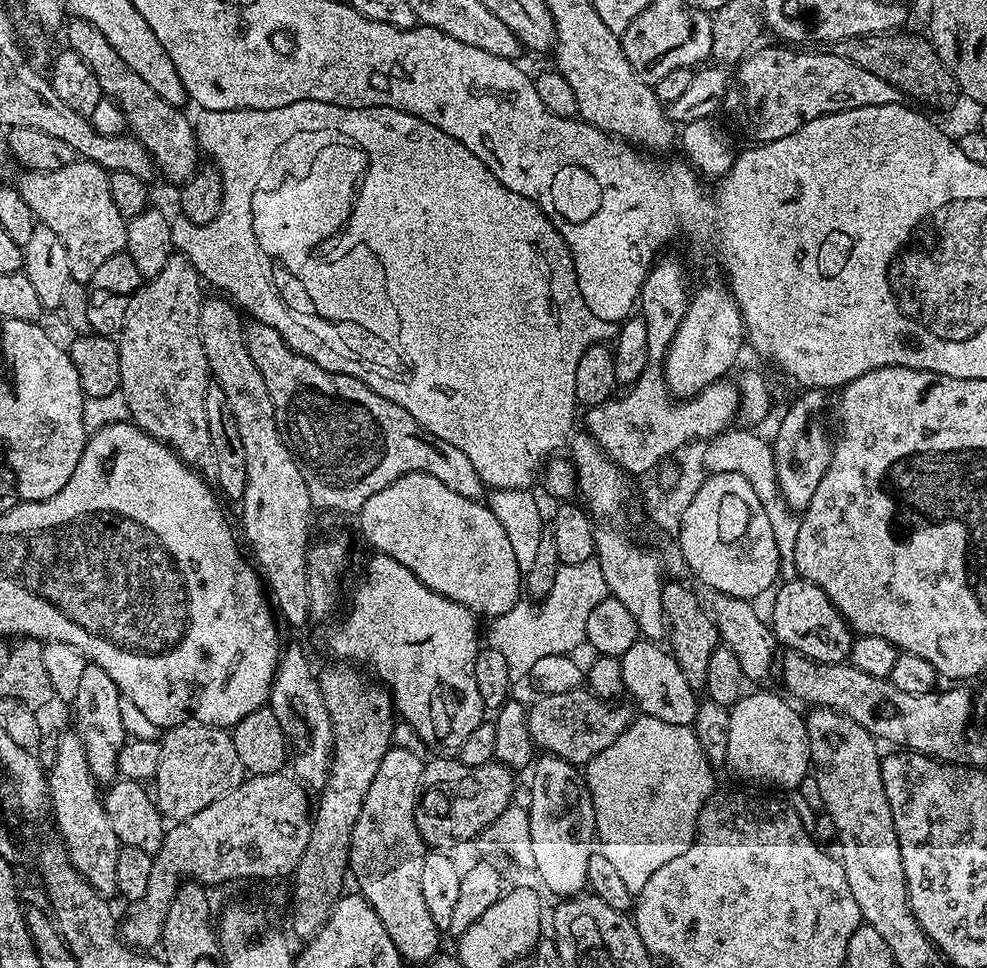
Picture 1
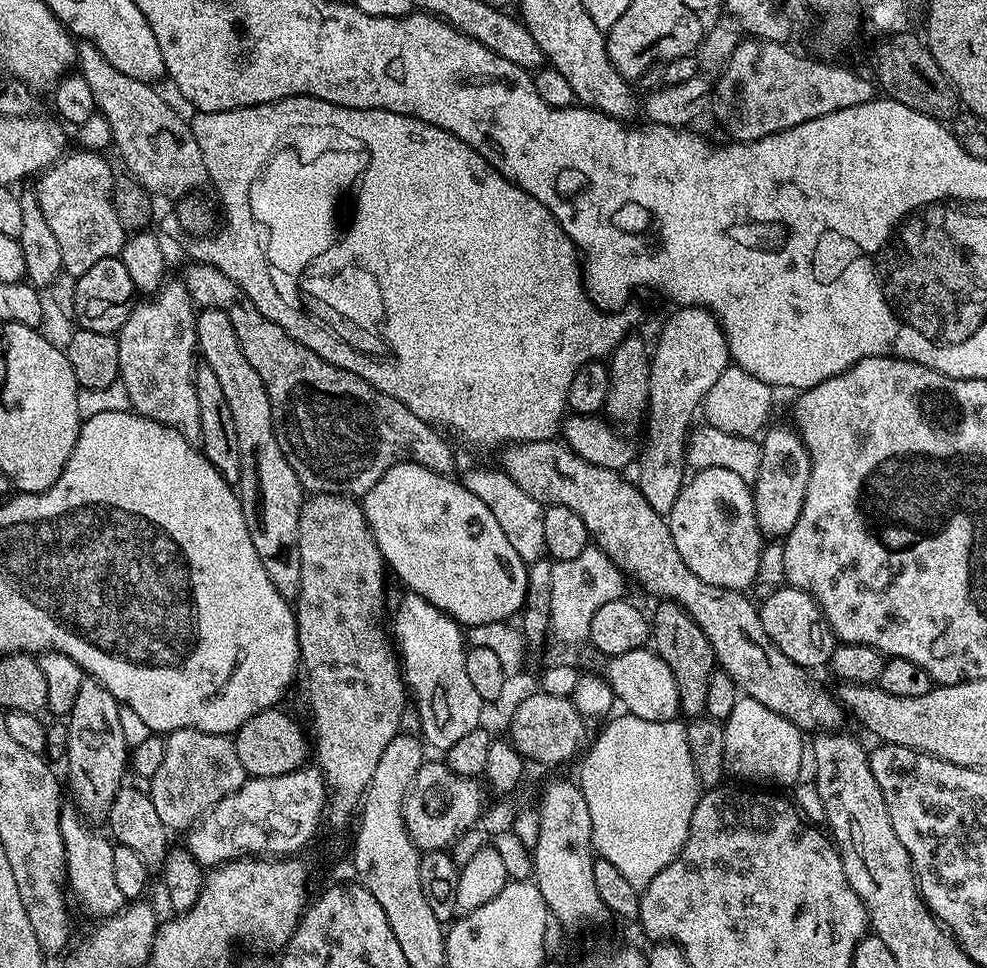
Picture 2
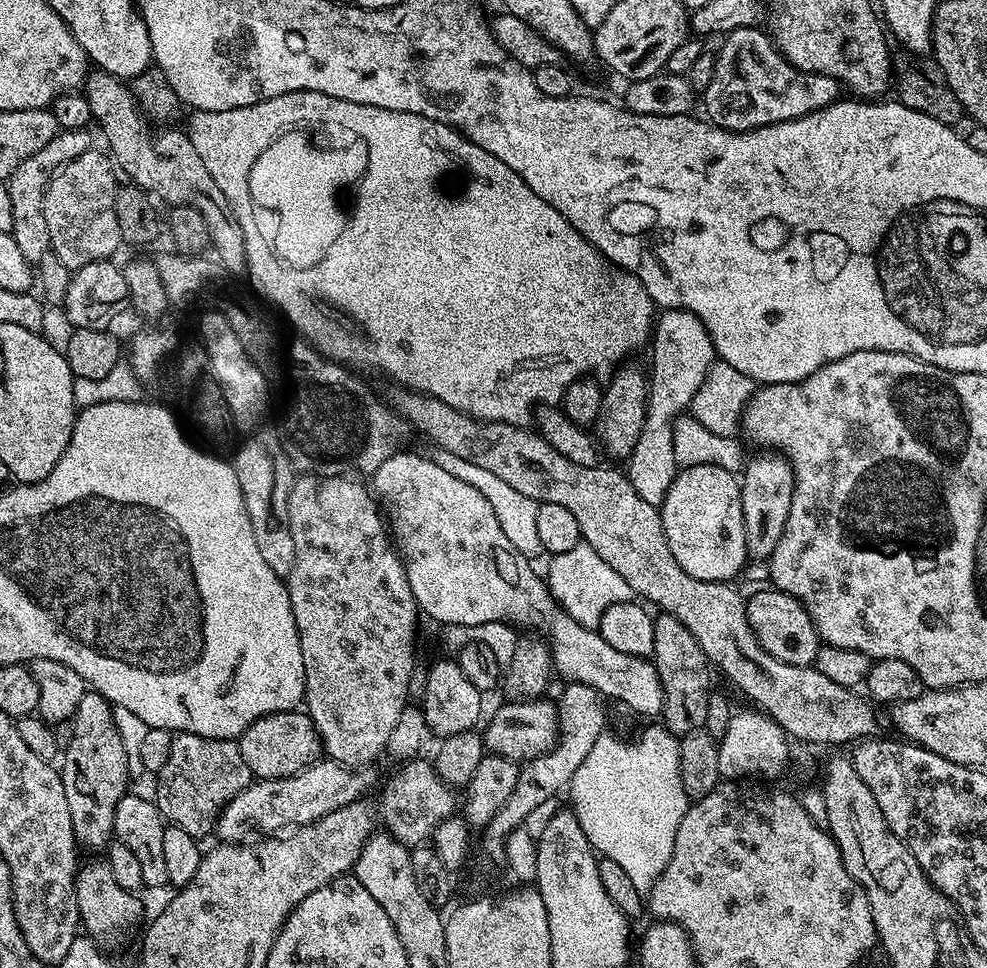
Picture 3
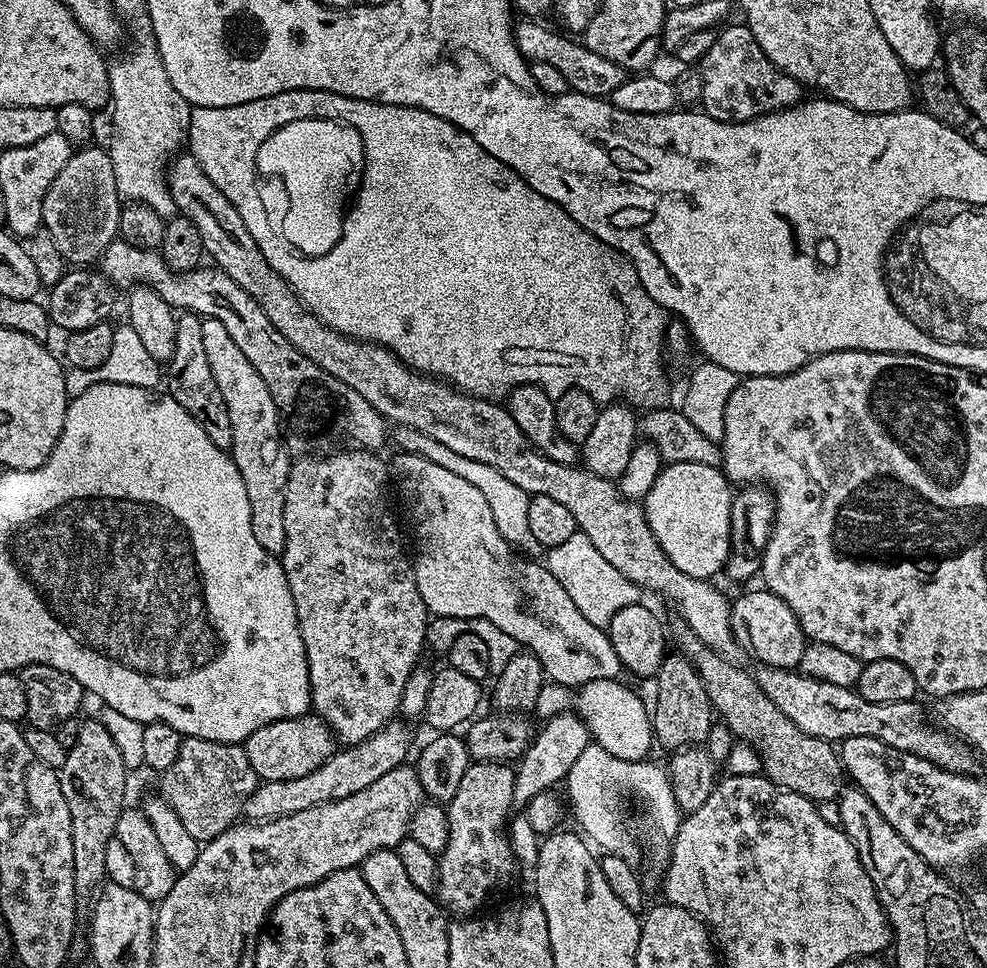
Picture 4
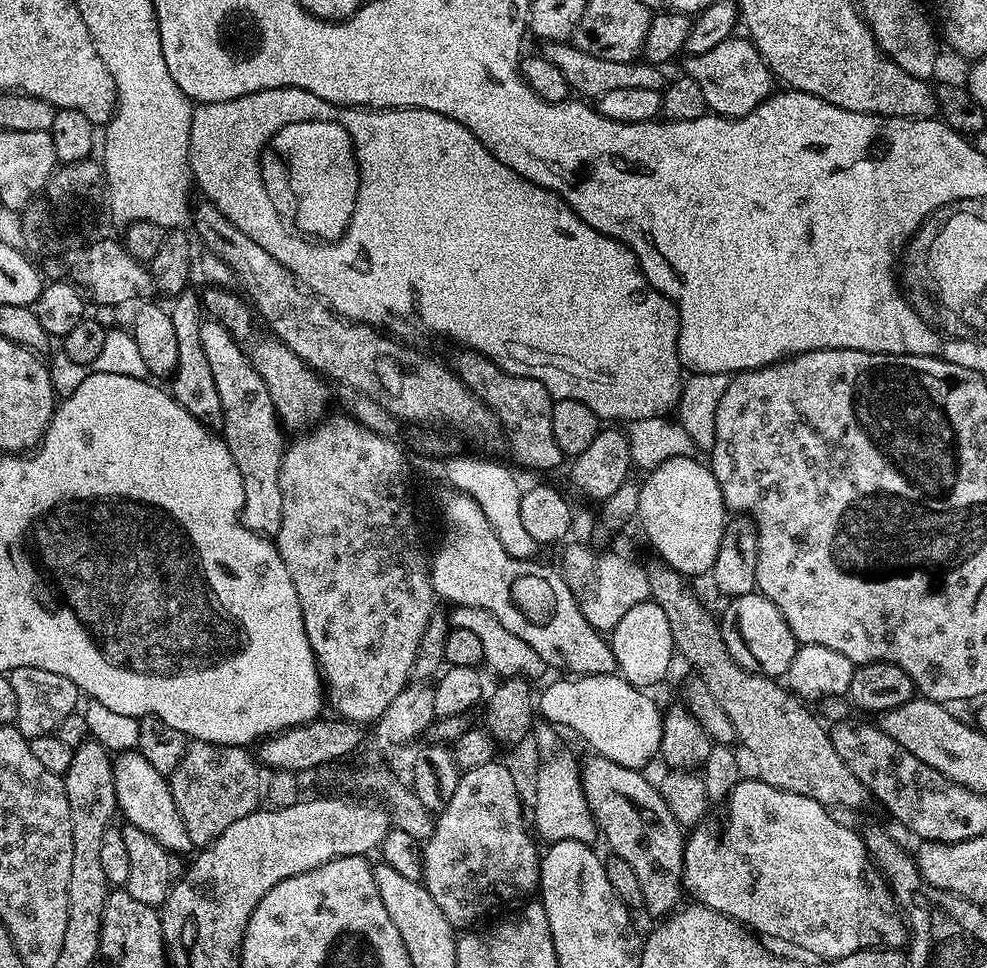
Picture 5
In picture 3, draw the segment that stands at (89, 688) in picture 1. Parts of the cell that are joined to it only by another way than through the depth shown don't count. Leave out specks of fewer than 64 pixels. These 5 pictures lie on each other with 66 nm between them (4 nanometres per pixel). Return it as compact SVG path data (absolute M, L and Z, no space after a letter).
M88 690L85 691L82 702L78 702L78 710L74 717L74 738L70 738L70 746L63 749L62 760L64 756L64 765L59 765L58 771L62 778L62 786L64 787L64 793L66 794L66 806L70 806L70 822L72 823L72 829L76 835L76 843L81 849L89 848L89 853L96 854L99 850L107 849L108 845L113 843L114 840L114 810L118 810L118 802L129 791L128 783L130 783L130 777L128 774L128 759L126 758L126 750L122 750L122 737L118 735L118 726L114 726L114 716L112 714L112 705L102 694Z

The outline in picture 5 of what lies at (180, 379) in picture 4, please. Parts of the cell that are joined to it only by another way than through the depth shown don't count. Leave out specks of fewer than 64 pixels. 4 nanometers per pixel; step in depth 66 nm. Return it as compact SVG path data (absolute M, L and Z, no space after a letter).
M185 290L170 304L170 322L174 322L174 334L178 341L178 366L170 377L170 395L180 403L182 410L190 414L203 428L223 429L222 398L218 398L218 385L210 370L210 358L202 350L202 326L206 319L206 309L199 291Z

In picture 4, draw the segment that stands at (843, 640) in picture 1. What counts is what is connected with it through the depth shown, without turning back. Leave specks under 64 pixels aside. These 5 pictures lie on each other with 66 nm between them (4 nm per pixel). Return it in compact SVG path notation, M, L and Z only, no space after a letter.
M767 590L760 592L744 592L732 600L732 633L737 645L745 648L754 659L765 668L799 669L802 654L809 644L804 635L800 619L778 598Z

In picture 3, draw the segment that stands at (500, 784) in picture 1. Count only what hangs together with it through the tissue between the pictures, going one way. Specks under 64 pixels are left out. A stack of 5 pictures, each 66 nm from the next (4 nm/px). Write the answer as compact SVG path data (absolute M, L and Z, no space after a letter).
M420 759L401 763L392 784L386 785L380 796L380 808L388 812L387 831L409 846L420 846L431 841L438 825L449 819L458 808L458 796L452 793L455 792L453 785L447 784L429 761L427 764Z

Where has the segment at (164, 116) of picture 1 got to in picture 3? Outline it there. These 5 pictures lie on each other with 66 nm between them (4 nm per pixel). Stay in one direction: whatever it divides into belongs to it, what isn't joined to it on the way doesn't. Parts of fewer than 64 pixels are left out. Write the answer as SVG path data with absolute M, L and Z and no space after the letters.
M91 71L85 80L84 93L90 102L93 121L100 126L115 165L124 170L137 187L154 195L161 203L164 201L172 208L178 205L196 208L206 221L209 245L217 260L234 276L241 275L247 269L241 224L188 134L181 129L164 130L158 136L150 134L149 119L137 103L133 89L108 72Z

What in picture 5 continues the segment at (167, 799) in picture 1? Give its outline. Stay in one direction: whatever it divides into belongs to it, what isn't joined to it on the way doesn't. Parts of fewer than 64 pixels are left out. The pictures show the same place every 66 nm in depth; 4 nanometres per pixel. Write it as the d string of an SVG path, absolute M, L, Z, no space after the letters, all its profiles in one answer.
M192 740L184 752L179 766L168 776L168 785L174 798L174 806L178 806L178 814L182 814L182 826L186 826L186 834L190 834L190 842L200 850L213 844L222 834L238 822L238 818L246 818L246 814L257 811L262 802L261 765L257 757L247 747L239 744L211 744L205 740Z

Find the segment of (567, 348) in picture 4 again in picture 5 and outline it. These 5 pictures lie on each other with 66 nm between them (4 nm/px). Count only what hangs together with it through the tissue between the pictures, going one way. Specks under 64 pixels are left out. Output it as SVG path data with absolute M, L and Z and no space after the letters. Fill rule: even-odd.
M271 88L270 90L258 90L254 94L246 94L242 98L237 100L227 100L226 102L214 102L213 104L196 104L192 110L192 121L190 122L190 150L188 151L188 165L192 167L192 178L197 189L200 188L204 191L203 199L207 203L212 204L228 218L230 222L242 230L242 232L248 235L258 244L262 246L263 250L269 251L270 254L274 256L282 265L286 266L286 269L290 270L295 274L300 283L304 288L308 289L309 292L315 293L316 296L320 297L328 305L328 307L333 308L339 316L344 317L345 320L355 320L357 324L371 324L373 328L377 330L392 330L388 328L396 328L400 324L400 320L404 324L412 324L416 319L420 319L420 324L428 332L437 332L440 336L449 336L452 340L457 340L460 346L465 349L471 350L473 352L478 352L482 356L489 356L491 360L495 362L496 365L503 370L503 372L509 372L515 376L529 376L531 380L537 380L542 382L542 386L548 388L548 393L554 398L564 398L569 394L571 399L582 402L586 406L590 406L590 410L594 410L594 414L599 416L601 421L604 422L620 422L616 420L624 420L623 422L631 422L633 420L641 420L642 418L654 418L655 416L668 416L669 413L677 407L677 400L680 394L680 388L682 383L682 365L680 362L680 357L676 355L676 339L680 333L680 319L678 318L678 310L676 305L672 303L671 300L665 298L658 290L654 290L650 286L650 282L644 275L640 272L640 263L636 260L636 256L632 252L631 248L626 247L621 240L615 240L612 236L607 236L602 234L598 230L594 230L594 226L590 226L586 222L582 222L582 218L578 218L578 214L574 214L574 210L563 200L559 194L556 192L551 192L546 190L542 186L538 186L534 182L530 182L526 178L522 178L514 170L510 170L510 166L506 166L502 162L498 162L498 158L494 158L494 154L490 154L490 150L486 150L486 146L482 146L482 142L478 142L478 138L474 138L474 134L470 134L470 130L466 130L466 126L462 126L458 122L454 122L454 118L446 118L446 114L438 114L434 110L422 110L421 108L346 108L339 104L331 104L326 102L322 98L318 98L314 94L310 94L306 90L301 88ZM304 118L340 118L348 128L350 128L350 134L348 134L348 145L346 145L347 151L356 152L356 180L360 185L356 188L356 197L352 200L352 213L348 216L348 225L344 228L344 233L340 237L335 238L335 236L328 232L321 236L321 238L308 238L306 234L300 234L304 236L296 236L298 233L295 220L293 218L282 218L282 214L278 212L278 206L276 206L276 200L274 200L274 192L272 192L272 186L264 180L264 178L258 178L258 172L256 172L256 150L260 148L260 144L264 143L264 140L268 138L270 132L274 132L276 128L280 126L286 126L286 124L292 124L292 122L300 122Z

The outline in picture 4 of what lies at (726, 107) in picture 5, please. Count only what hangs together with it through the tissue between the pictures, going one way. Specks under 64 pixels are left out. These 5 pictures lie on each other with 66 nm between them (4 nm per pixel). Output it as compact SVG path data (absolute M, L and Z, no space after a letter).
M731 24L716 32L714 46L710 46L698 65L702 74L700 104L706 109L708 116L727 124L741 124L764 116L767 112L793 108L795 104L801 103L802 85L790 78L790 74L778 70L774 62L766 58L762 46L758 46L747 24Z

